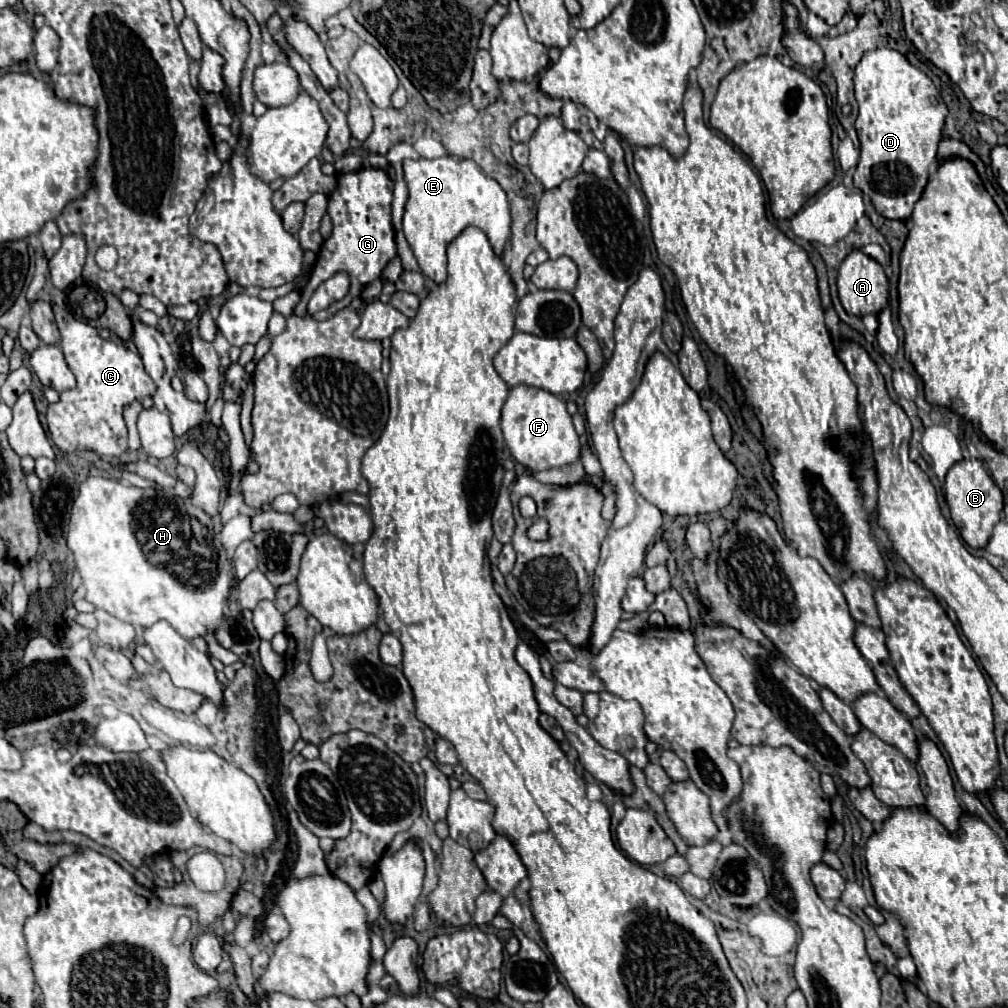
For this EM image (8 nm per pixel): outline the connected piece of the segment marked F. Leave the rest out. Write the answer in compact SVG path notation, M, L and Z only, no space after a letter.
M511 388L501 412L501 430L513 458L531 470L555 470L575 464L581 442L573 428L565 402L541 388Z

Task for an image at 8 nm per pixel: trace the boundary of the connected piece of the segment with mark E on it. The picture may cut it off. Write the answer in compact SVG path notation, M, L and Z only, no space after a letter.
M441 156L435 160L425 160L425 158L405 160L403 170L405 170L407 190L409 190L409 198L407 198L405 214L403 214L403 232L405 232L405 238L419 262L421 272L429 280L433 280L435 284L443 284L447 280L447 246L467 226L477 226L479 230L483 230L497 256L501 256L505 252L505 246L511 240L511 222L513 222L507 194L493 178L485 176L473 160L455 160L453 156Z

